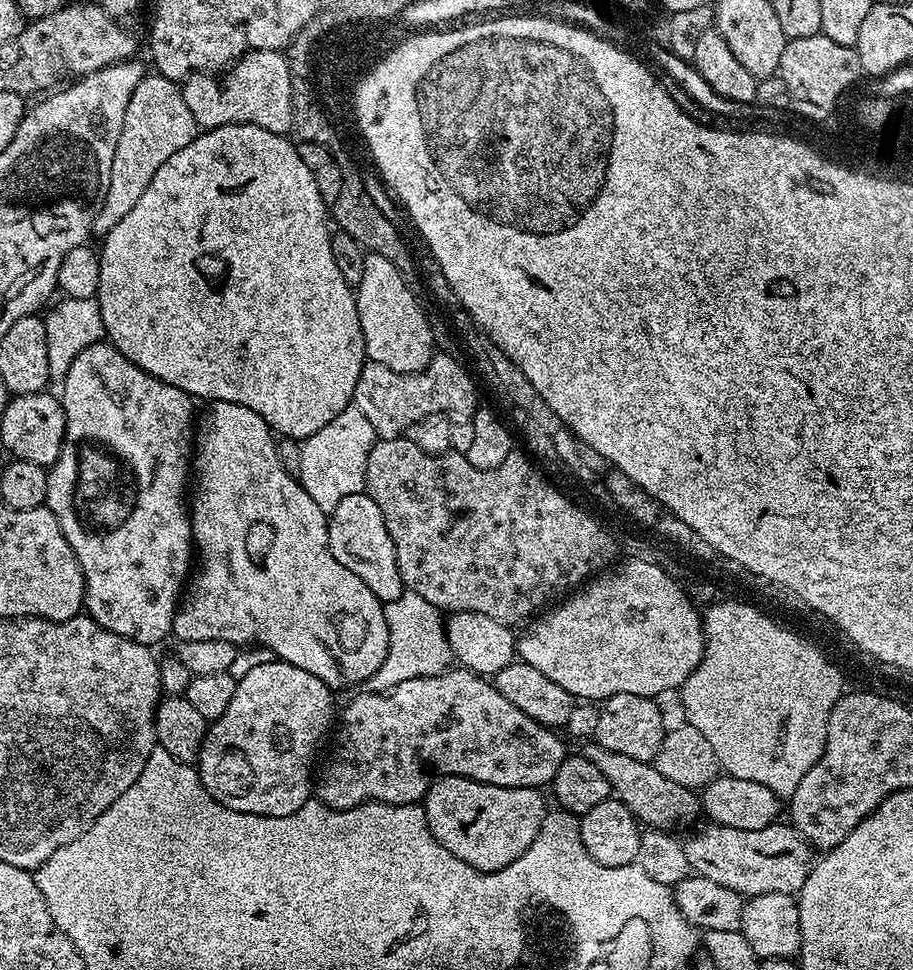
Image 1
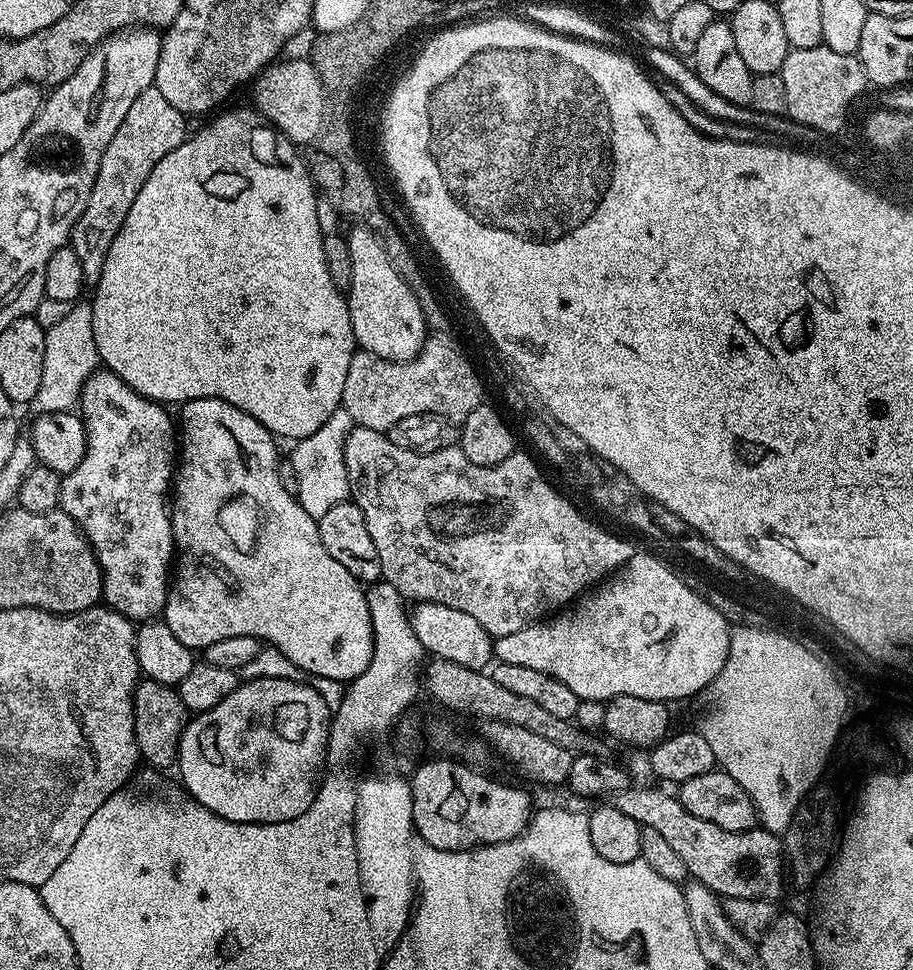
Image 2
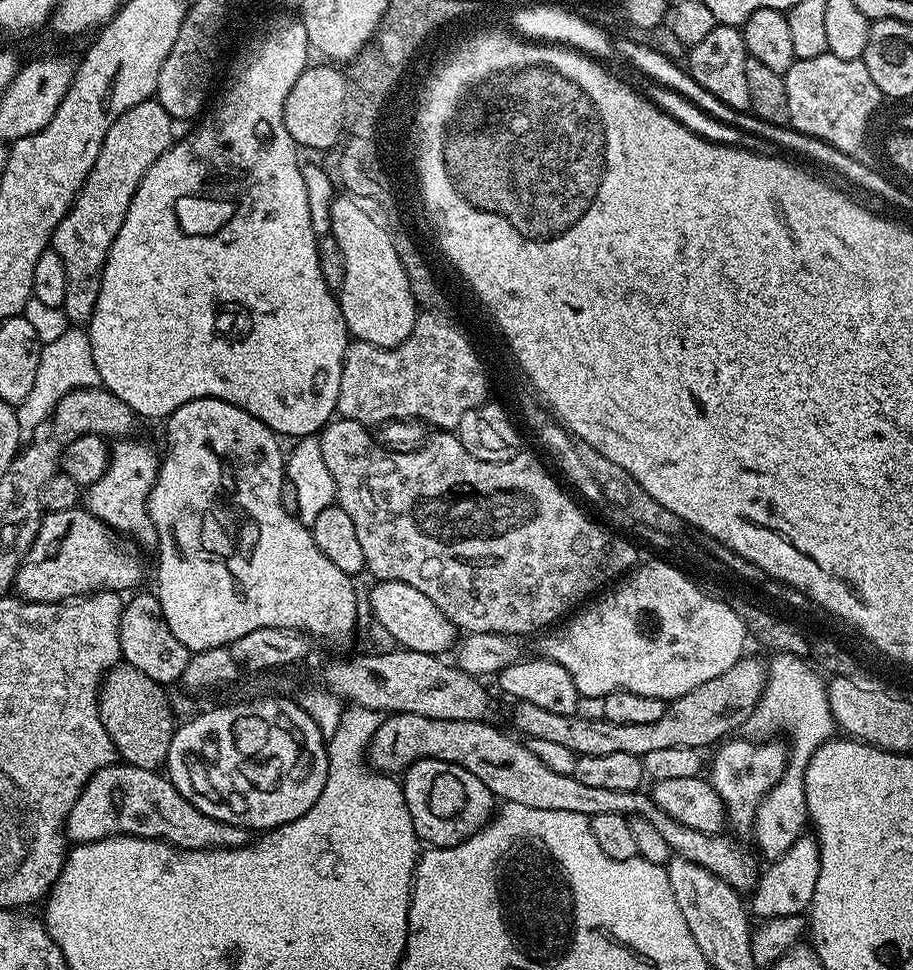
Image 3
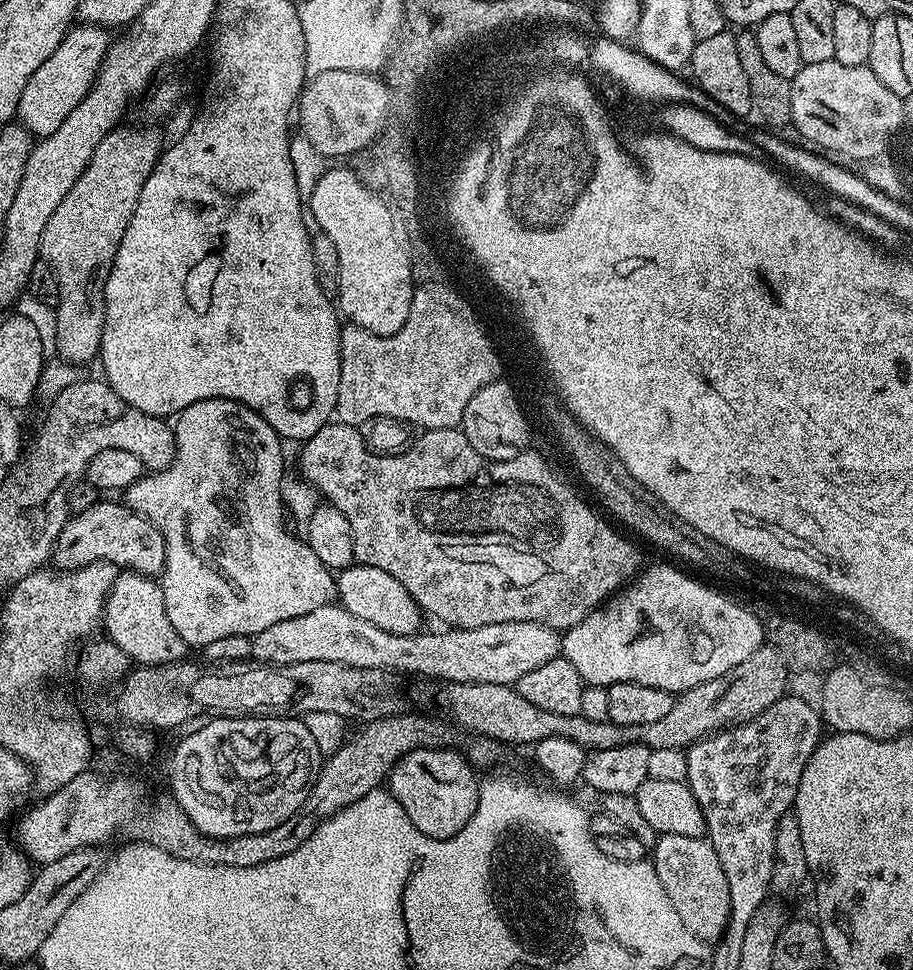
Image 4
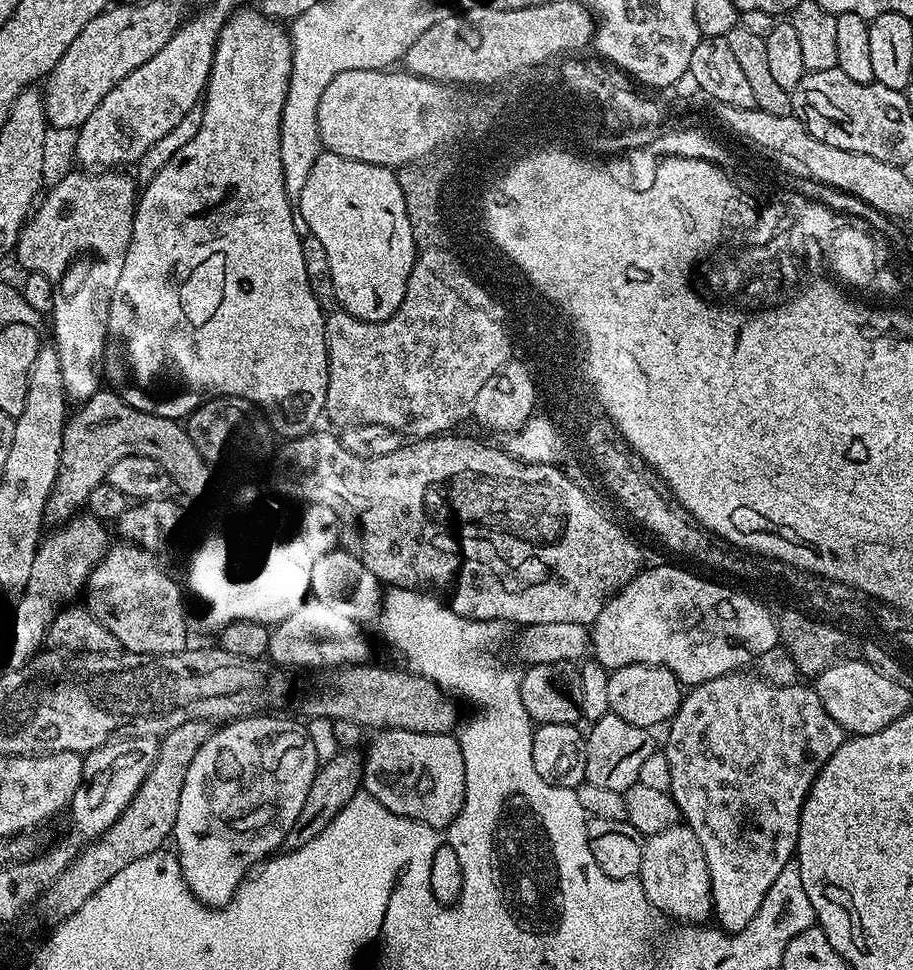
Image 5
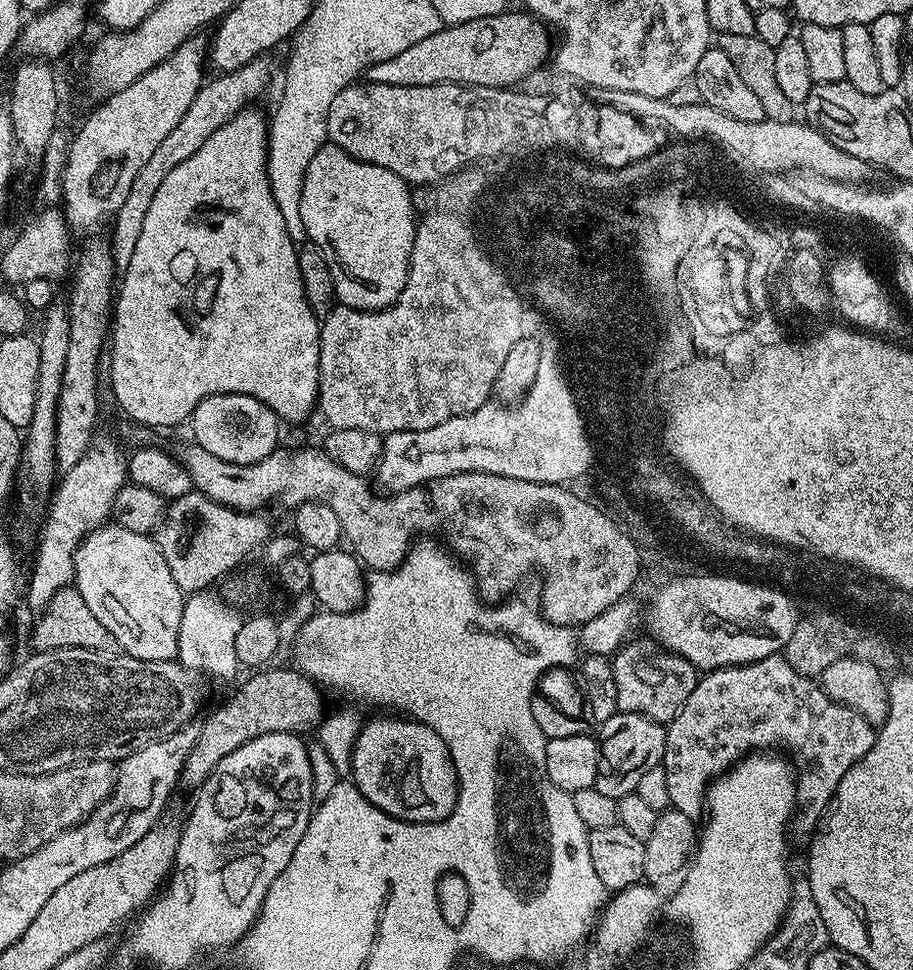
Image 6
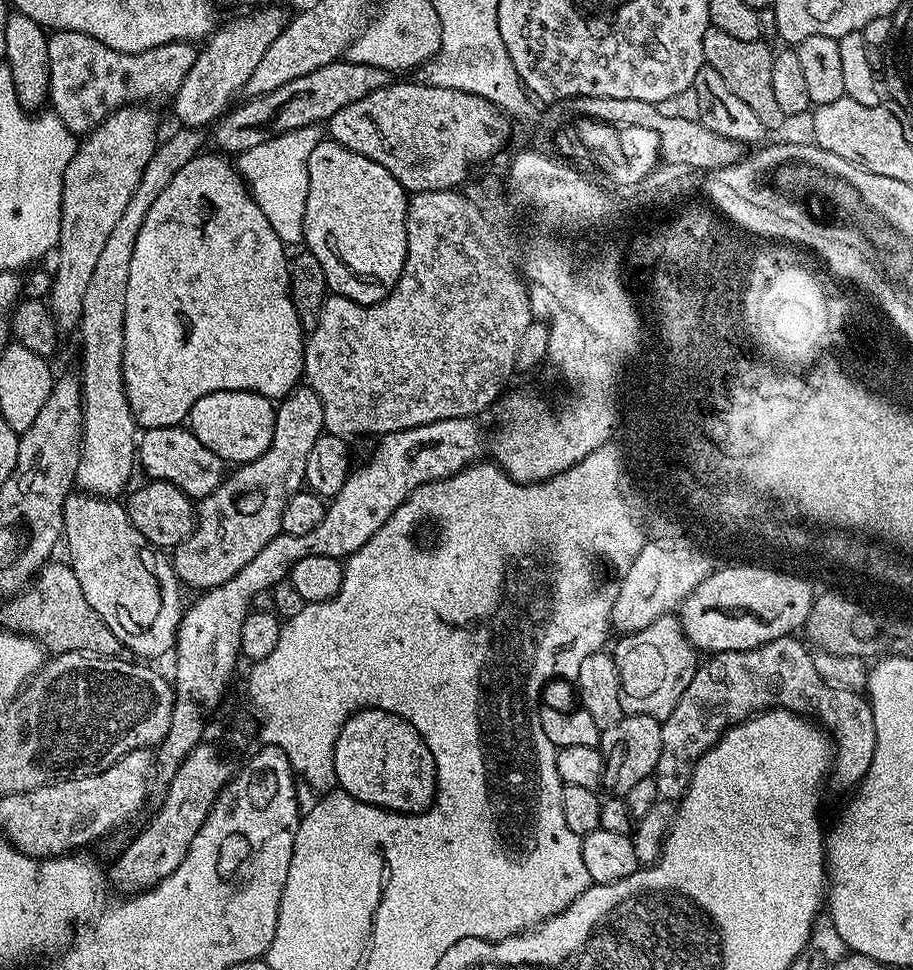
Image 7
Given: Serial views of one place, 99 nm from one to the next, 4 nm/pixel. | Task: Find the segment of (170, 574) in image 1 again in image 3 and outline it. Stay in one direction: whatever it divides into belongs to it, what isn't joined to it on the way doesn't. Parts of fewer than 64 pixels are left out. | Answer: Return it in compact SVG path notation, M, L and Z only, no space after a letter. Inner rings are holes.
M120 438L111 445L106 474L102 474L98 482L87 485L82 500L88 512L98 517L107 528L112 529L113 533L121 537L129 536L130 539L155 549L156 531L148 513L148 495L156 481L161 457L158 452L156 456L150 445L136 439Z

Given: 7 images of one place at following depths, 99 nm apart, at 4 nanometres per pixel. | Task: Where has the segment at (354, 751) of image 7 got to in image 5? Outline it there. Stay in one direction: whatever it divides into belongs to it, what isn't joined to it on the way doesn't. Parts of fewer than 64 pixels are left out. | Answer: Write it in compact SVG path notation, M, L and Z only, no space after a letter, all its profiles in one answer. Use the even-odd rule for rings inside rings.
M385 728L377 731L376 736L364 756L364 779L362 788L367 795L373 796L386 810L411 820L419 820L428 828L443 830L456 821L466 798L466 762L462 758L460 741L455 735L418 734L410 730Z

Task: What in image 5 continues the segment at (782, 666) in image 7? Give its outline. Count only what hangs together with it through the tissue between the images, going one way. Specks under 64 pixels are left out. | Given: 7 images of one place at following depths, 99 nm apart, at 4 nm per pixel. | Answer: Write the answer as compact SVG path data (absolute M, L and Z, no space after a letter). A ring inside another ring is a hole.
M737 670L729 672L727 676L719 676L713 680L707 680L701 684L689 687L683 693L680 708L676 715L672 717L667 725L668 741L662 744L662 751L666 762L670 762L670 786L668 792L671 793L677 808L680 811L683 823L688 825L690 830L694 830L694 838L702 842L702 854L706 854L706 866L710 870L712 879L712 911L714 920L721 924L725 933L731 934L746 930L758 914L762 906L762 898L766 898L766 890L774 886L774 878L782 874L786 865L793 863L796 854L796 843L798 842L798 826L802 818L802 806L810 794L812 784L818 778L818 774L826 762L836 750L843 746L846 733L830 714L826 714L826 706L822 706L822 698L818 698L815 687L804 685L804 682L794 684L770 684L759 675L743 676L743 671Z

